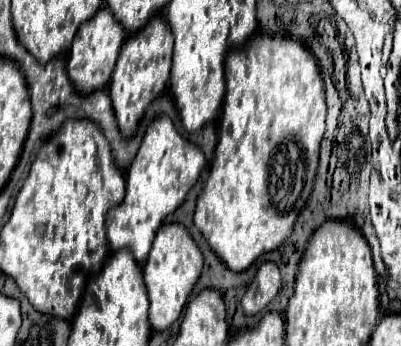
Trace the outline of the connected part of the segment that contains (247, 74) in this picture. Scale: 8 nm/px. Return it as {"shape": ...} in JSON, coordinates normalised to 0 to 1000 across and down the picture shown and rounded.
{"shape":[[[636,101],[616,130],[576,142],[566,159],[566,269],[556,292],[556,327],[551,327],[551,367],[546,367],[546,413],[536,431],[536,454],[526,471],[526,500],[521,517],[506,535],[506,552],[491,575],[491,604],[486,604],[486,650],[501,662],[506,685],[521,697],[526,720],[546,737],[546,749],[586,789],[616,783],[656,731],[691,720],[706,708],[706,697],[731,673],[736,639],[761,598],[776,552],[781,552],[781,523],[796,477],[796,413],[810,384],[810,257],[805,257],[805,228],[796,211],[796,188],[786,165],[741,118],[716,113],[716,107],[666,107],[666,101]]]}

